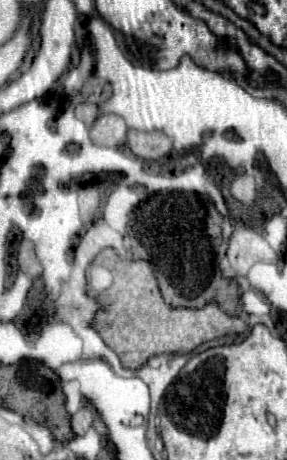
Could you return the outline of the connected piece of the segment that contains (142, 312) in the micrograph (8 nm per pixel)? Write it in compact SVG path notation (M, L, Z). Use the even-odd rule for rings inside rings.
M112 248L100 252L98 260L92 262L92 266L88 268L88 290L96 296L96 300L100 304L106 306L106 310L98 312L98 316L96 316L96 330L102 334L104 342L120 356L124 368L136 370L136 368L144 366L156 354L192 352L202 342L220 338L224 334L240 334L240 332L246 330L246 324L240 316L226 314L216 302L212 302L204 308L172 308L172 306L168 306L164 302L162 294L160 294L158 280L154 278L154 270L152 270L150 262L146 262L146 260L124 260Z

